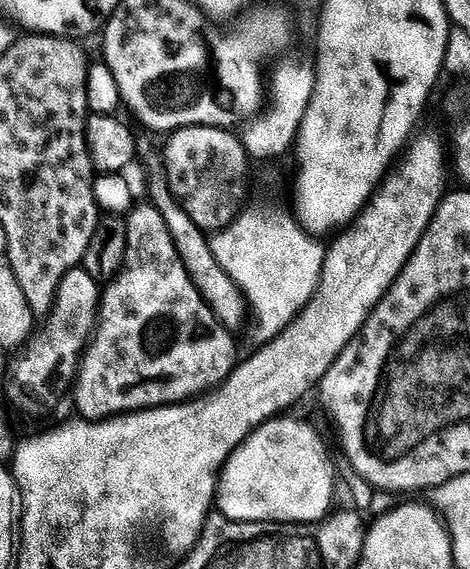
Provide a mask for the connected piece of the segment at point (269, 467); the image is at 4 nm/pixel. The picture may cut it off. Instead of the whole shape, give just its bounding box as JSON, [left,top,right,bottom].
[218,414,337,524]

